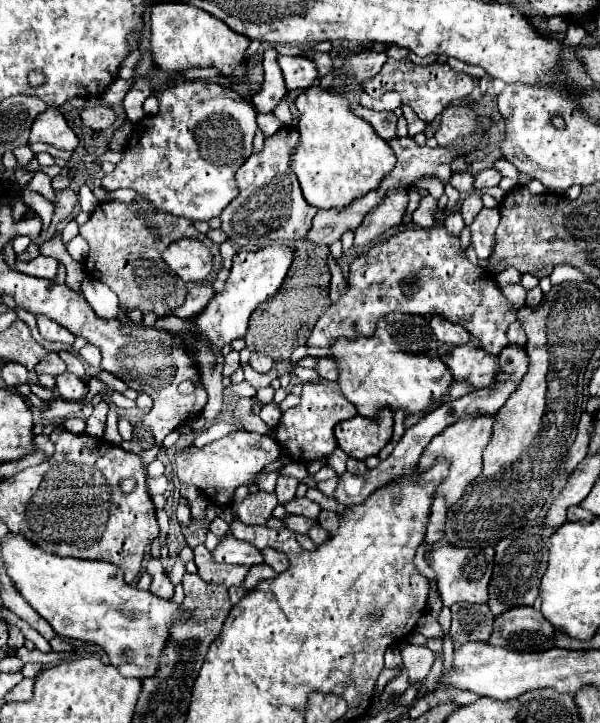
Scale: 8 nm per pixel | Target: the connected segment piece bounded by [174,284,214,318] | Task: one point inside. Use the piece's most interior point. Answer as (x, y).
(197, 297)

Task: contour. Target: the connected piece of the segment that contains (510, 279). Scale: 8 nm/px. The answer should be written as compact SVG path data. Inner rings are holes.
M506 268L502 270L498 276L496 276L496 282L498 286L506 286L506 284L518 284L520 282L520 272L518 270L512 270L512 268Z

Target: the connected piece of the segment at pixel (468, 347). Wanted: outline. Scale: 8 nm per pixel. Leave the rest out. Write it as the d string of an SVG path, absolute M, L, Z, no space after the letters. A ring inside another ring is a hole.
M468 342L452 348L450 372L454 382L468 382L472 390L490 388L496 384L498 356L488 354L484 348Z

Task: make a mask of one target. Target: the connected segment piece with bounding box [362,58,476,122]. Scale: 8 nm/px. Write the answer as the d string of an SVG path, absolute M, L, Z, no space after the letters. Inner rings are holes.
M388 58L382 66L382 70L366 80L362 84L364 92L368 92L370 96L378 98L382 96L384 92L388 90L396 90L400 96L402 96L402 102L406 106L410 106L420 120L424 122L432 122L434 118L438 118L442 114L442 110L452 104L452 102L458 102L462 98L466 98L472 88L474 88L474 78L468 76L468 74L456 74L448 64L430 64L430 66L416 66L414 62L410 62L408 58L404 60L394 60L394 58Z

